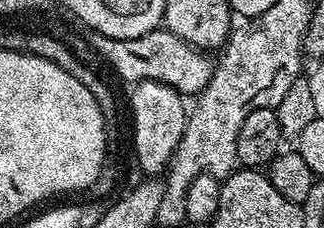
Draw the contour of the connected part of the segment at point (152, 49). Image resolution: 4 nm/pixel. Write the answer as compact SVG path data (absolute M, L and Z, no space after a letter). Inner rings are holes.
M157 29L150 33L142 33L142 37L129 39L111 39L102 33L92 31L92 47L112 66L112 71L128 85L142 81L158 81L162 85L172 87L178 94L195 97L200 94L212 76L213 60L208 60L203 50L191 47L182 37L170 33L167 29Z

